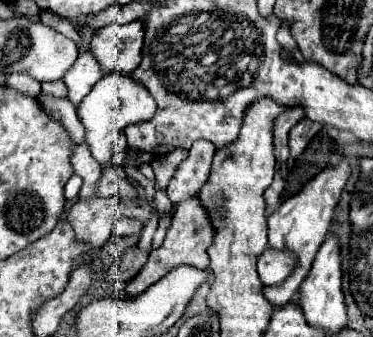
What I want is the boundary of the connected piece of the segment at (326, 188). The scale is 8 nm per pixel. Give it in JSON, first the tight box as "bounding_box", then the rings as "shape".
{"bounding_box":[264,159,352,307],"shape":[[[340,159],[340,163],[336,167],[322,169],[314,179],[310,179],[302,187],[302,191],[288,197],[286,201],[282,201],[282,205],[268,217],[268,245],[274,247],[274,249],[280,249],[280,251],[292,251],[300,259],[294,275],[290,275],[290,279],[286,279],[286,283],[280,283],[280,285],[274,285],[274,287],[264,287],[264,295],[274,307],[282,307],[288,301],[296,299],[302,281],[310,273],[314,255],[316,255],[318,247],[322,245],[322,241],[324,241],[324,237],[330,229],[334,209],[340,201],[342,189],[348,183],[350,173],[352,173],[352,169],[350,169],[348,159]]]}

